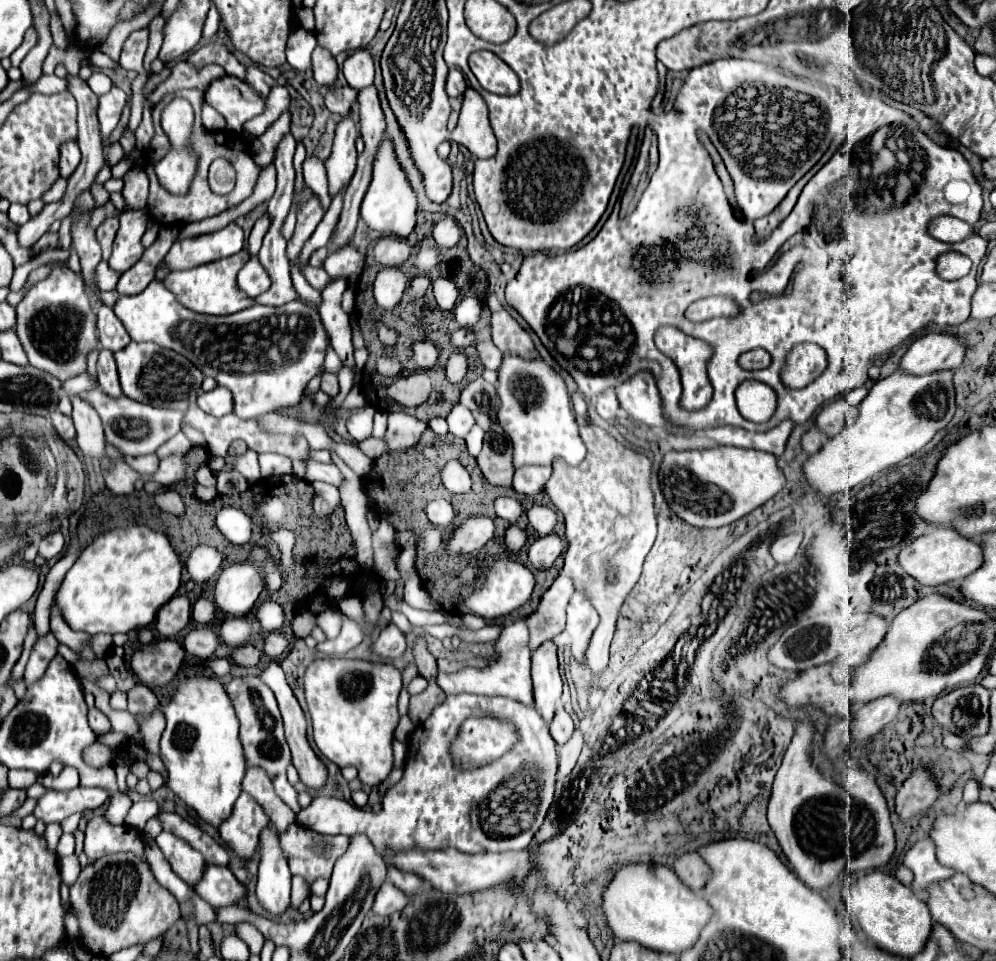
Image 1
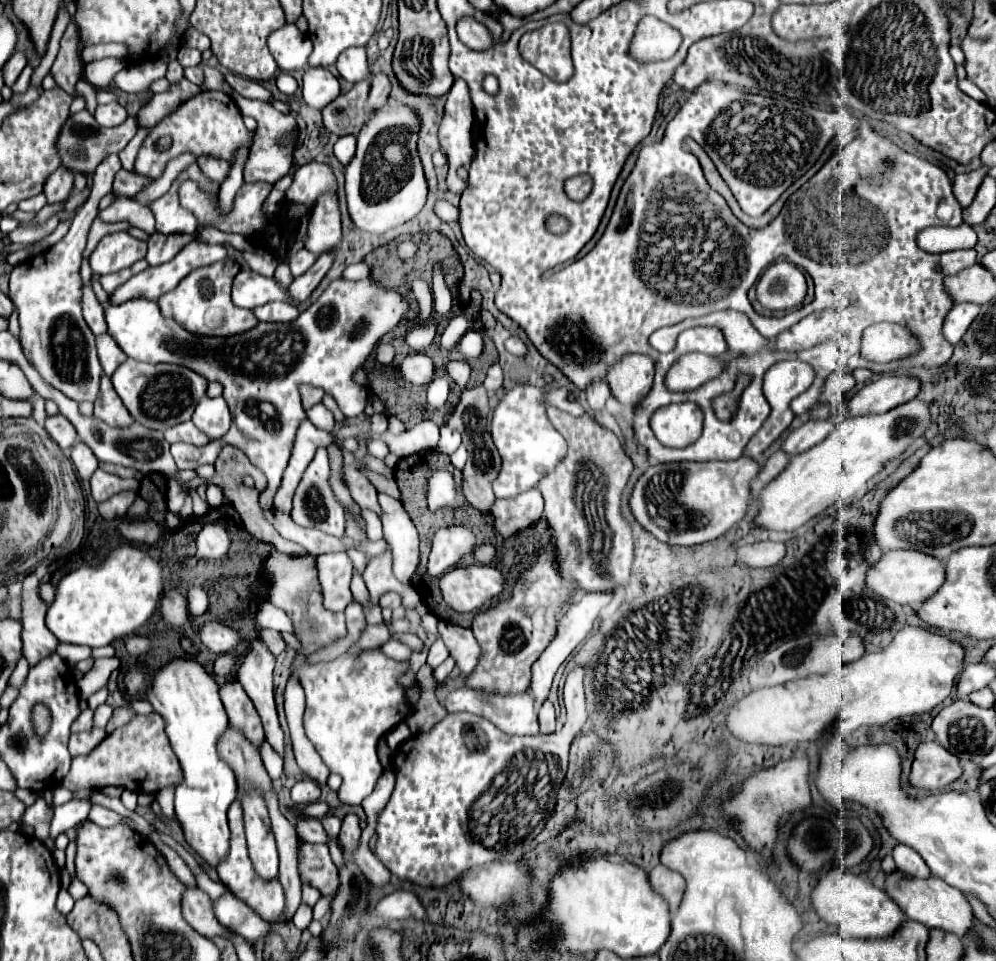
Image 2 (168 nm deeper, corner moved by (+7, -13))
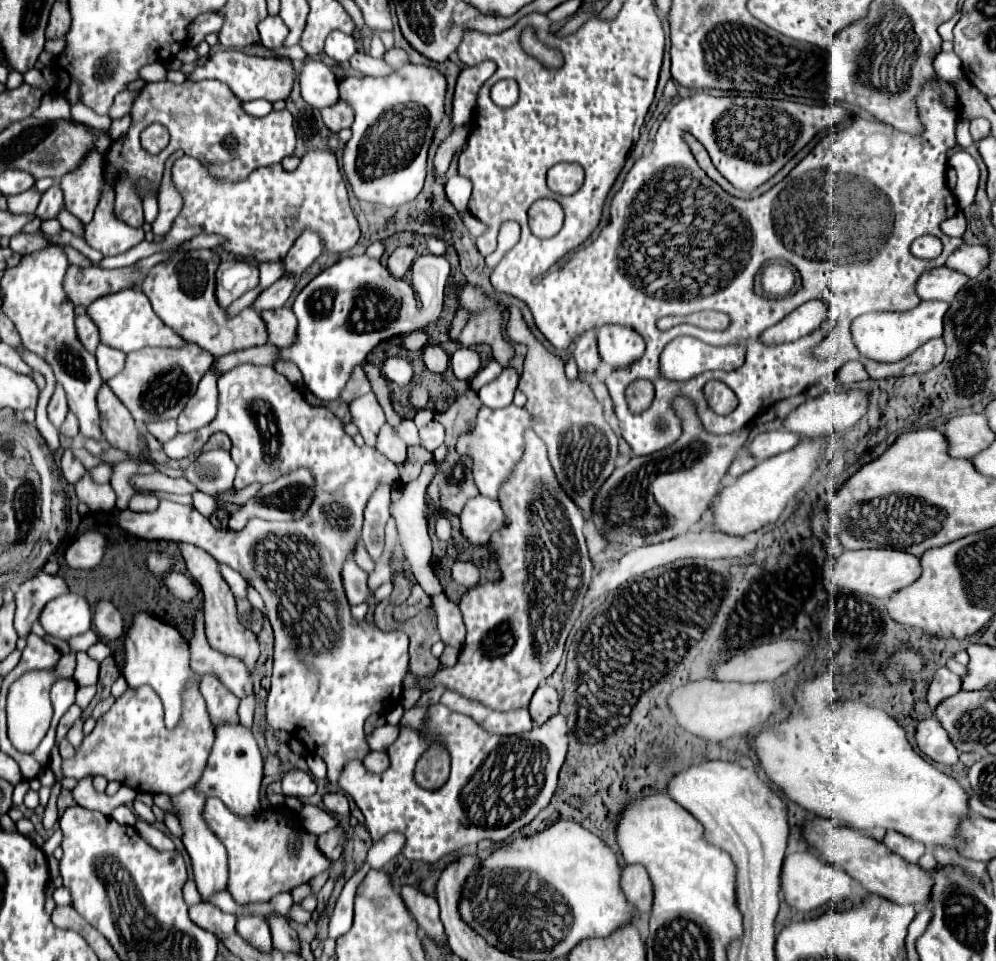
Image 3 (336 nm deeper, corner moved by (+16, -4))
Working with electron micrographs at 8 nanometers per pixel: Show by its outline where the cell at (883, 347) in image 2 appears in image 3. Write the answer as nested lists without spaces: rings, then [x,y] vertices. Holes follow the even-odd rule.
[[[930,300],[920,302],[908,312],[868,312],[852,322],[852,340],[858,352],[876,362],[898,362],[910,356],[918,346],[932,338],[940,338],[944,332],[944,314],[950,308],[948,302]]]

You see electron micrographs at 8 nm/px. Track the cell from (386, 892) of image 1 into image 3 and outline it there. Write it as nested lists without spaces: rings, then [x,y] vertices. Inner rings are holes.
[[[402,886],[400,896],[402,896],[408,912],[412,914],[412,918],[418,922],[418,926],[424,928],[426,936],[438,944],[446,944],[444,926],[440,922],[440,910],[438,910],[436,898],[426,896],[412,886]]]

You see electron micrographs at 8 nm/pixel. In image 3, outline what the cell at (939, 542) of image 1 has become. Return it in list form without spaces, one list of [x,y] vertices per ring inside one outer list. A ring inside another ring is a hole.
[[[866,548],[866,550],[846,550],[840,558],[826,564],[826,576],[854,592],[870,594],[876,598],[890,598],[894,592],[910,586],[920,578],[920,558],[908,552],[892,550],[892,548]]]

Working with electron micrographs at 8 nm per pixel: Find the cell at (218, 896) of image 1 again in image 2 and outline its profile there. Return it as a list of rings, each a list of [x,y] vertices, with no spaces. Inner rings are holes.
[[[227,891],[223,897],[219,897],[213,903],[217,919],[227,925],[229,929],[237,931],[247,941],[257,941],[261,937],[267,937],[273,931],[273,925],[263,921],[253,909],[249,909],[245,903],[233,897],[231,891]]]

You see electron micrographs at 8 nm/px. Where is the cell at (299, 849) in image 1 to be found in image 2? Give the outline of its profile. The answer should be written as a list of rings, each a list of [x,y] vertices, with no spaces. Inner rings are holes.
[[[303,843],[301,857],[299,857],[299,873],[301,873],[301,879],[309,881],[323,895],[329,895],[333,893],[333,889],[337,889],[339,871],[331,861],[327,845]]]

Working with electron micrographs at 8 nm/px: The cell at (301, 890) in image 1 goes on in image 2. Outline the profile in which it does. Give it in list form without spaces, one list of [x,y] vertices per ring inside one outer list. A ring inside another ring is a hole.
[[[233,801],[233,805],[229,807],[229,813],[227,813],[227,819],[229,819],[229,829],[231,829],[231,851],[229,851],[229,857],[217,867],[219,879],[221,879],[221,883],[225,887],[229,887],[229,891],[235,893],[235,897],[239,901],[243,901],[245,905],[249,905],[265,921],[275,923],[277,917],[281,915],[283,907],[285,907],[283,887],[281,887],[279,879],[261,881],[261,877],[257,877],[257,873],[253,869],[253,863],[249,859],[249,853],[247,853],[247,841],[245,841],[245,831],[243,831],[243,813],[241,813],[239,801]]]

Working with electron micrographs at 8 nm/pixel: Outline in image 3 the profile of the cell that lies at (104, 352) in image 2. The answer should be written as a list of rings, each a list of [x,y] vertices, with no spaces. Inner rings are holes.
[[[100,342],[98,348],[96,348],[96,358],[98,358],[100,376],[102,376],[104,380],[108,380],[108,378],[116,376],[116,372],[120,372],[120,368],[124,368],[124,358],[126,358],[126,354]]]

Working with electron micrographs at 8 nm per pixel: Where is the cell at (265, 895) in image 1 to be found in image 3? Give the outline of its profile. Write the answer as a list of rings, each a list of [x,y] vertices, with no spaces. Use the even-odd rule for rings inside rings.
[[[240,724],[240,728],[220,728],[216,732],[216,742],[208,758],[208,766],[202,774],[202,780],[198,780],[196,788],[204,792],[206,796],[216,796],[220,798],[234,814],[242,818],[254,818],[260,814],[260,788],[264,780],[264,760],[258,750],[258,744]]]

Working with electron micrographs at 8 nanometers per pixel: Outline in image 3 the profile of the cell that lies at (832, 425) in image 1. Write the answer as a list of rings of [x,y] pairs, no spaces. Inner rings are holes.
[[[780,428],[780,430],[772,430],[772,432],[762,432],[758,434],[752,444],[750,444],[750,452],[758,458],[758,460],[766,460],[770,456],[776,456],[780,452],[786,452],[786,450],[792,450],[804,436],[802,434],[796,434],[796,432],[790,432],[786,428]]]

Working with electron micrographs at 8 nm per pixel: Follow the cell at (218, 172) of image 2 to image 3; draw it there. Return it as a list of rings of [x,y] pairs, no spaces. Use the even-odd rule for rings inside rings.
[[[310,150],[302,156],[300,166],[294,172],[284,172],[280,164],[272,164],[266,168],[256,168],[248,178],[244,180],[222,180],[216,176],[212,176],[212,172],[196,158],[192,156],[184,156],[180,160],[174,162],[172,166],[172,182],[176,186],[176,190],[180,192],[180,196],[184,198],[184,208],[178,214],[178,218],[174,220],[172,230],[166,234],[164,242],[156,244],[156,242],[140,242],[138,246],[130,248],[124,254],[118,256],[110,256],[104,258],[98,266],[100,268],[124,268],[124,266],[132,266],[138,260],[150,256],[152,252],[160,252],[160,248],[174,248],[184,240],[190,240],[196,234],[222,234],[226,238],[224,248],[232,254],[240,254],[240,256],[252,256],[258,262],[268,262],[268,260],[282,260],[288,250],[292,248],[296,236],[300,236],[300,230],[304,228],[312,228],[320,234],[324,248],[328,252],[334,254],[346,254],[350,248],[356,246],[358,236],[360,236],[360,228],[358,222],[350,210],[348,204],[348,192],[346,192],[346,184],[342,180],[336,156],[332,150]]]

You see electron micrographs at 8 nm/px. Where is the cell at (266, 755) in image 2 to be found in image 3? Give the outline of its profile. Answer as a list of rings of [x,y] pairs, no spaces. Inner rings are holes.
[[[248,696],[240,702],[240,724],[244,724],[246,728],[252,728],[252,722],[254,722],[254,698]]]

